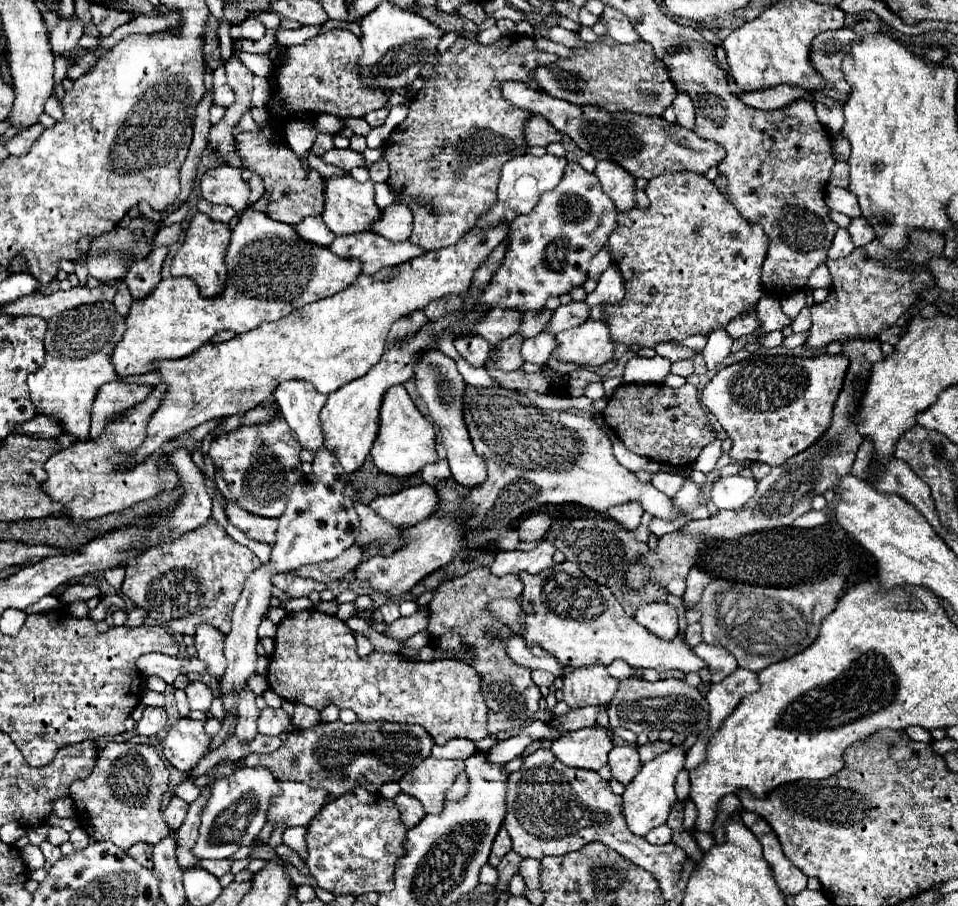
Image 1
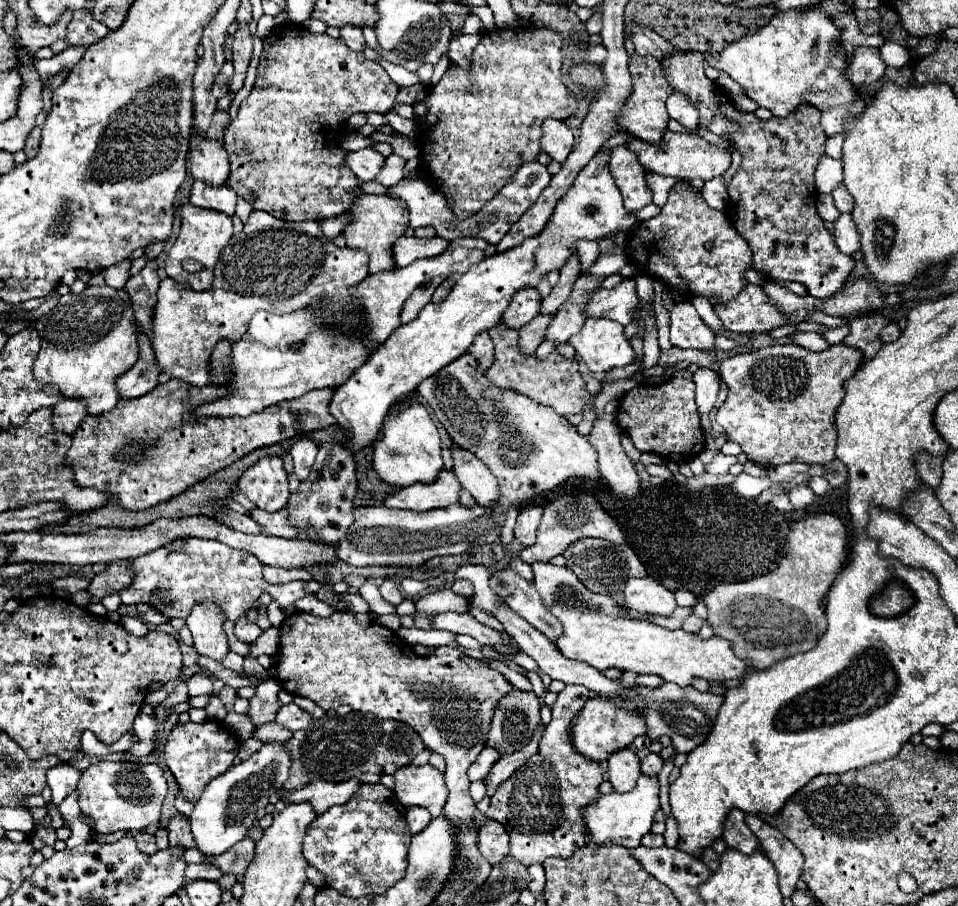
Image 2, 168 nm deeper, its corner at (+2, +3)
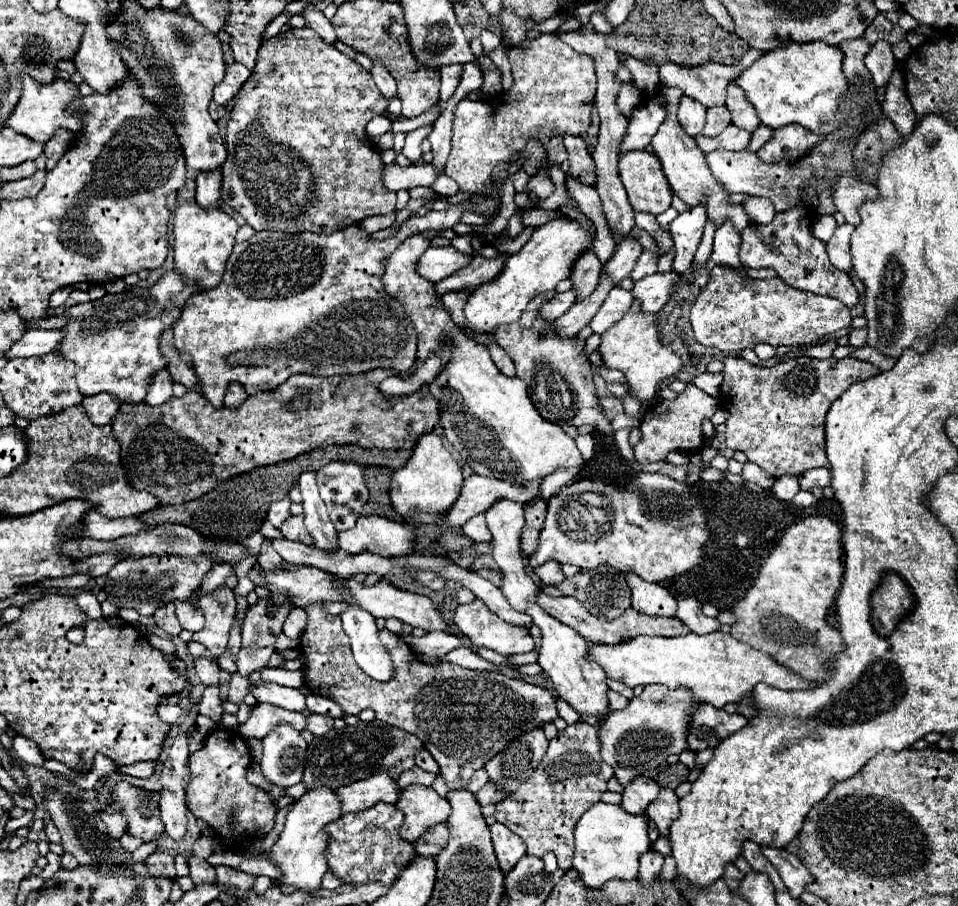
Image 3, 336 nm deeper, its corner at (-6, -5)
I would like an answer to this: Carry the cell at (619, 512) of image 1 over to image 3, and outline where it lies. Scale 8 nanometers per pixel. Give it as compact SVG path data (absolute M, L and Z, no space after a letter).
M556 291L536 297L536 301L532 301L532 305L524 309L518 321L514 321L512 325L502 325L496 331L496 343L514 361L516 377L526 383L528 395L544 419L558 425L576 425L576 427L578 423L590 423L600 433L606 447L612 449L616 447L614 429L596 397L592 367L588 357L584 357L582 353L584 343L576 341L574 337L570 341L560 341L556 335L552 335L552 323L542 321L538 315L538 305L552 299L554 295Z

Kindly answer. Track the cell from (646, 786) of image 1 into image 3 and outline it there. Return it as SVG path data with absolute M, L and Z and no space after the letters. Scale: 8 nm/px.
M594 803L576 825L576 853L572 867L588 887L602 887L610 879L636 879L640 855L652 847L646 813L626 813L620 805Z

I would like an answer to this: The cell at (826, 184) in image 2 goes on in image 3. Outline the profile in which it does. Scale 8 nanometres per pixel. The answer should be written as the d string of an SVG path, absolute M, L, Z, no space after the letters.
M790 41L772 51L766 51L736 79L736 85L746 91L746 97L758 111L762 123L772 129L798 123L814 133L830 133L832 129L850 123L856 127L858 125L859 137L863 130L861 118L840 109L840 97L844 97L848 89L848 81L842 73L842 59L842 49L824 41Z

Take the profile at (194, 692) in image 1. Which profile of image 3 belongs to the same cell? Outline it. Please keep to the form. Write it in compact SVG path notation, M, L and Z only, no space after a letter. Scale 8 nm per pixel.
M200 657L196 659L196 675L200 677L200 681L210 687L210 685L220 685L220 667L216 665L214 659L210 657Z

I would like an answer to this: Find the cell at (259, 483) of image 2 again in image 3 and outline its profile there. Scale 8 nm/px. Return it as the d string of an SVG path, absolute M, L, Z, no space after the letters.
M284 497L282 501L270 503L270 507L268 507L268 521L274 527L280 527L282 521L286 521L288 517L290 517L290 499L288 497Z

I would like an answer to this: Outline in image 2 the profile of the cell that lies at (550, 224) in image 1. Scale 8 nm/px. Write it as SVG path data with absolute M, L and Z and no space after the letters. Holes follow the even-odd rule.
M608 149L598 151L596 157L578 173L574 185L568 189L568 193L558 201L554 215L546 223L544 231L538 235L540 249L536 251L536 269L530 273L530 287L536 287L540 279L544 279L550 271L560 269L568 261L568 247L576 245L580 239L596 241L606 233L612 231L626 231L630 233L640 223L628 209L622 205L622 195L616 189L616 183L612 181L612 175L608 171ZM588 209L594 209L594 213L588 213Z

